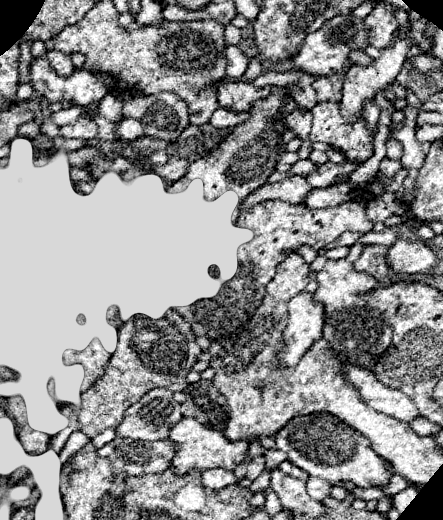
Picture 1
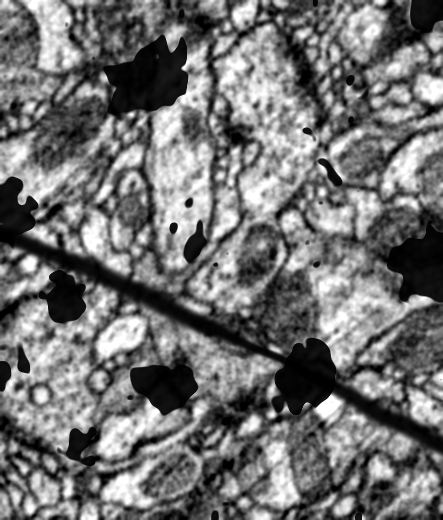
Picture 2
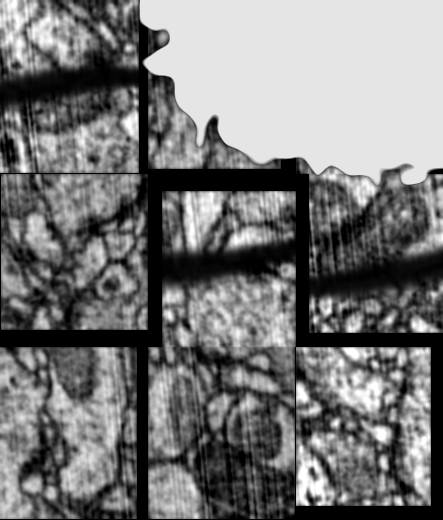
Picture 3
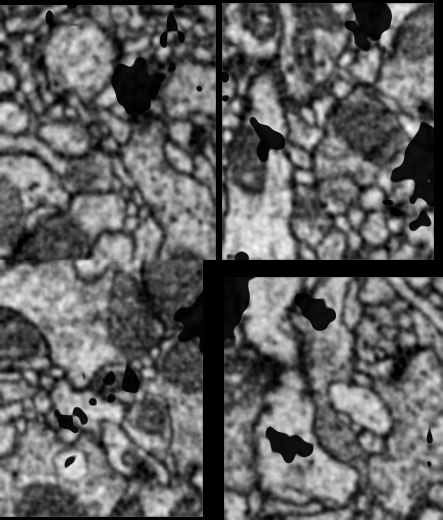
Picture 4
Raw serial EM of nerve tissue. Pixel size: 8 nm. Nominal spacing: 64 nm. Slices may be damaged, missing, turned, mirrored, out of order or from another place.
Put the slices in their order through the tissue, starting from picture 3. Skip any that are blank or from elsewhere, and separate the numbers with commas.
3, 2, 4, 1

